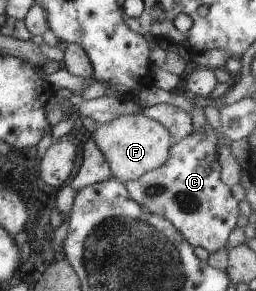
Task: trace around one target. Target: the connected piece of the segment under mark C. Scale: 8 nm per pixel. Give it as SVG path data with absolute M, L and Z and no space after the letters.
M207 122L202 129L194 129L189 136L173 144L169 149L167 160L160 167L142 174L139 178L124 181L133 200L150 213L169 219L183 233L191 246L202 246L209 253L227 249L229 235L236 227L239 218L238 202L231 195L231 187L222 181L222 168L215 146L216 132Z

